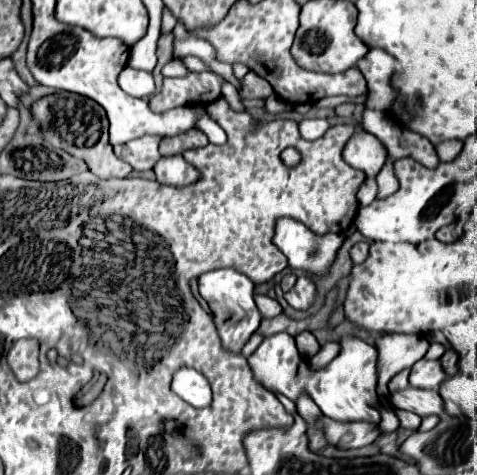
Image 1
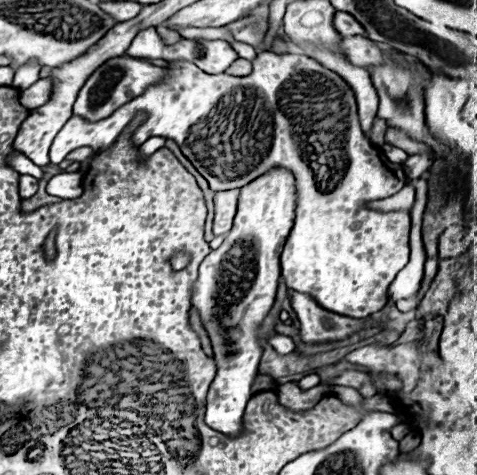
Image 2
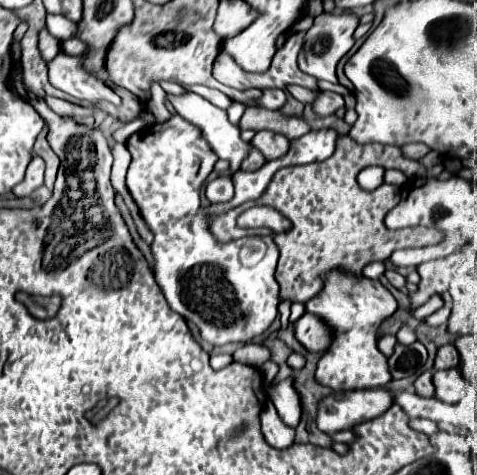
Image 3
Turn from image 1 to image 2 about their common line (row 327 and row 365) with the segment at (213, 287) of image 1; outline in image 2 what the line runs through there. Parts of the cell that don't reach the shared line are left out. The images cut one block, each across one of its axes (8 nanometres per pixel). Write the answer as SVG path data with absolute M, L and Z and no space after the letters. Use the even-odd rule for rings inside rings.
M276 168L252 180L252 184L246 184L240 190L238 212L236 212L232 230L228 232L222 246L218 250L212 250L206 256L206 260L200 264L200 274L192 288L192 306L198 310L200 320L208 332L216 368L218 368L216 378L212 380L210 390L208 390L206 424L222 434L234 436L234 434L240 434L242 430L244 408L246 408L246 402L252 398L252 380L258 374L258 364L262 358L260 326L276 298L278 280L280 280L280 252L292 228L294 208L296 208L296 188L294 188L292 172Z

